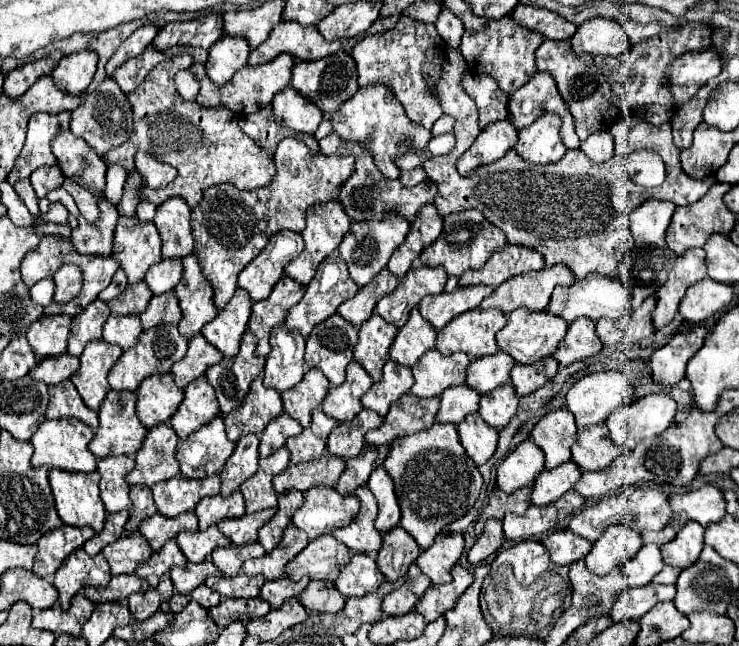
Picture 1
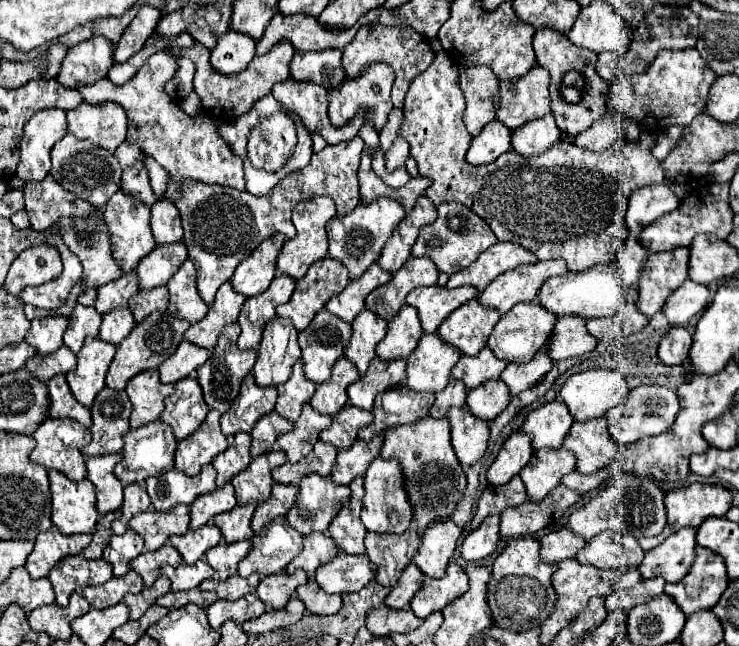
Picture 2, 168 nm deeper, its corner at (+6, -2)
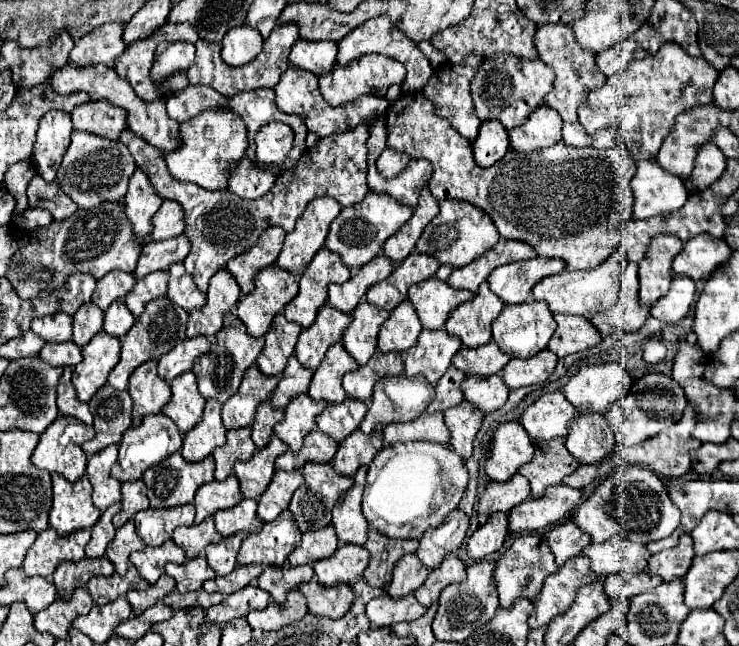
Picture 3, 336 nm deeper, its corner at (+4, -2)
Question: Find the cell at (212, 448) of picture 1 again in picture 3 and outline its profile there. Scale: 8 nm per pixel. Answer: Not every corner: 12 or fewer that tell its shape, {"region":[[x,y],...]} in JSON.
{"region":[[206,401],[202,421],[184,435],[188,463],[226,443],[222,405]]}

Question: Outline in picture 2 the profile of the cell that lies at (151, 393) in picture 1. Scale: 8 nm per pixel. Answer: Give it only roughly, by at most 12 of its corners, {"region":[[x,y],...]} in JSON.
{"region":[[158,369],[134,375],[126,393],[134,405],[130,427],[156,421],[174,385]]}

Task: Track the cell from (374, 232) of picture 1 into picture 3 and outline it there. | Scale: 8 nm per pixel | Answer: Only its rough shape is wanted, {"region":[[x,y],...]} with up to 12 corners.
{"region":[[368,193],[330,225],[326,247],[358,271],[412,207]]}

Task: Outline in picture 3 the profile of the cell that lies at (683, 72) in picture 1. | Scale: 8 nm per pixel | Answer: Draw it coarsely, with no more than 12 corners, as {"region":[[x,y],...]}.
{"region":[[678,43],[632,61],[578,109],[654,159],[718,71]]}

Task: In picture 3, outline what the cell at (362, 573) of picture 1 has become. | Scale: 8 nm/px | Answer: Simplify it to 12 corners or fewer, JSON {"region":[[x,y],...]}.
{"region":[[342,545],[314,563],[318,583],[332,587],[362,579],[370,555]]}

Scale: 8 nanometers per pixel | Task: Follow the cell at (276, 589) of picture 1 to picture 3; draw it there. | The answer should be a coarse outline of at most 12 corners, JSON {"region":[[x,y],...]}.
{"region":[[312,565],[266,567],[258,587],[274,603],[314,577]]}

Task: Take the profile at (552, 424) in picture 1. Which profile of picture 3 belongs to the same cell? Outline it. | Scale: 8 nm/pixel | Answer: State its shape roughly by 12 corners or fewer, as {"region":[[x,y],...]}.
{"region":[[562,391],[542,395],[520,417],[534,441],[566,437],[574,407]]}

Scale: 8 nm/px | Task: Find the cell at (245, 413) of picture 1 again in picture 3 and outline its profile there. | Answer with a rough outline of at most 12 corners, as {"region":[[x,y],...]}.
{"region":[[244,373],[222,407],[226,429],[250,427],[278,377]]}

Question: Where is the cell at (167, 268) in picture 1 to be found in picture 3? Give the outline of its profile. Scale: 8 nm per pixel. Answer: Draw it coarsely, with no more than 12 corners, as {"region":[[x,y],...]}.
{"region":[[186,235],[148,241],[134,275],[168,271],[190,253]]}

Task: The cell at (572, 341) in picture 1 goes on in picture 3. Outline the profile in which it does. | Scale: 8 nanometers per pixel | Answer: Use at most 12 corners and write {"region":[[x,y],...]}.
{"region":[[556,313],[548,349],[560,359],[602,339],[584,317]]}

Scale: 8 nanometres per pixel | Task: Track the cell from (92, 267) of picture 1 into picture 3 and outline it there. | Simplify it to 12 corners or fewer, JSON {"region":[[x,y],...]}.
{"region":[[122,203],[78,209],[34,231],[6,277],[20,299],[72,273],[134,273],[140,245]]}

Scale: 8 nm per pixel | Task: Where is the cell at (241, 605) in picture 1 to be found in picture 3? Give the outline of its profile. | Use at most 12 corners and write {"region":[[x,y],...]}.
{"region":[[256,585],[224,597],[206,611],[212,623],[266,609],[270,595]]}

